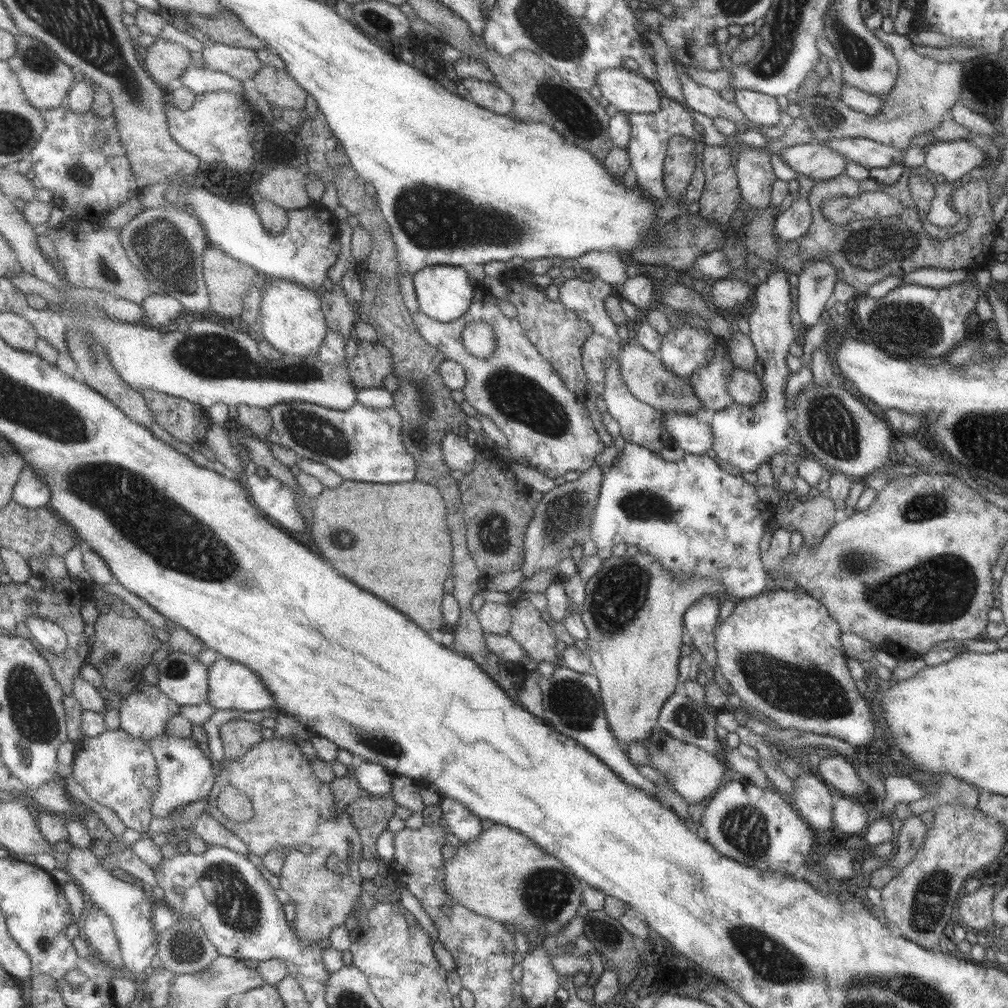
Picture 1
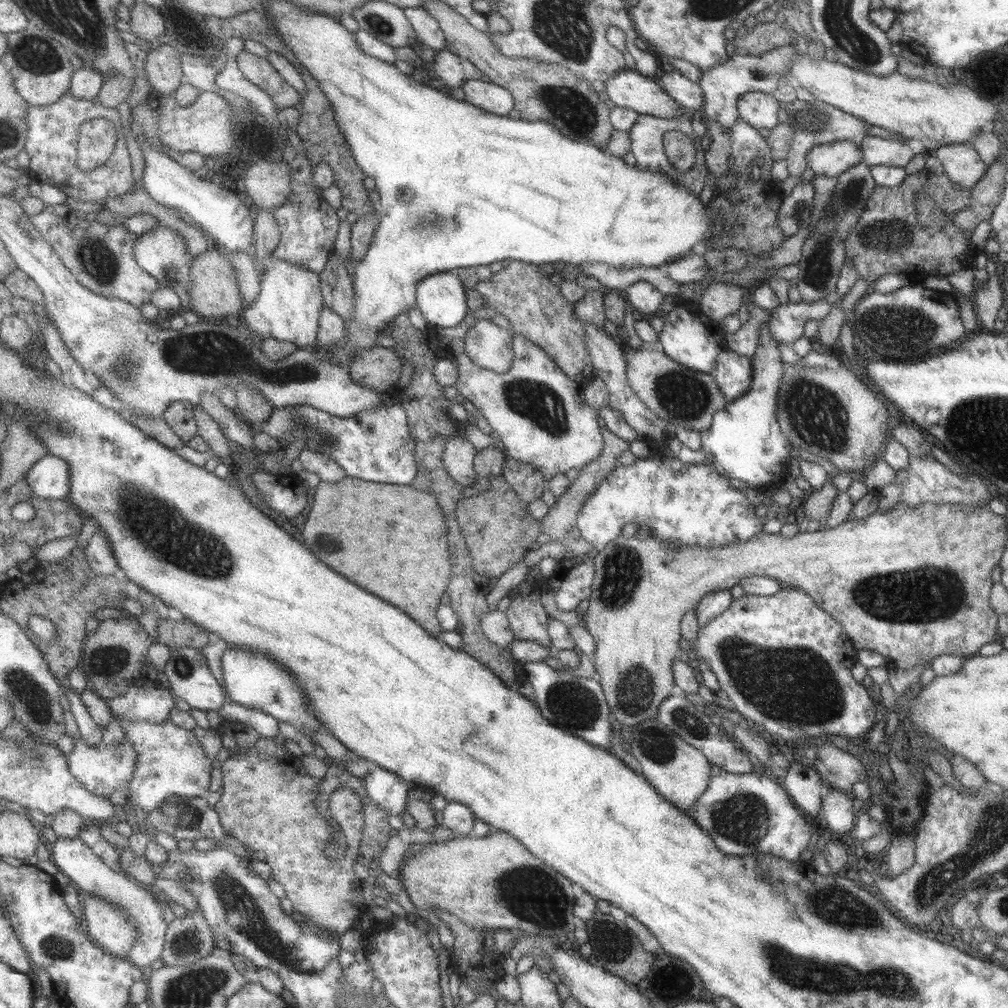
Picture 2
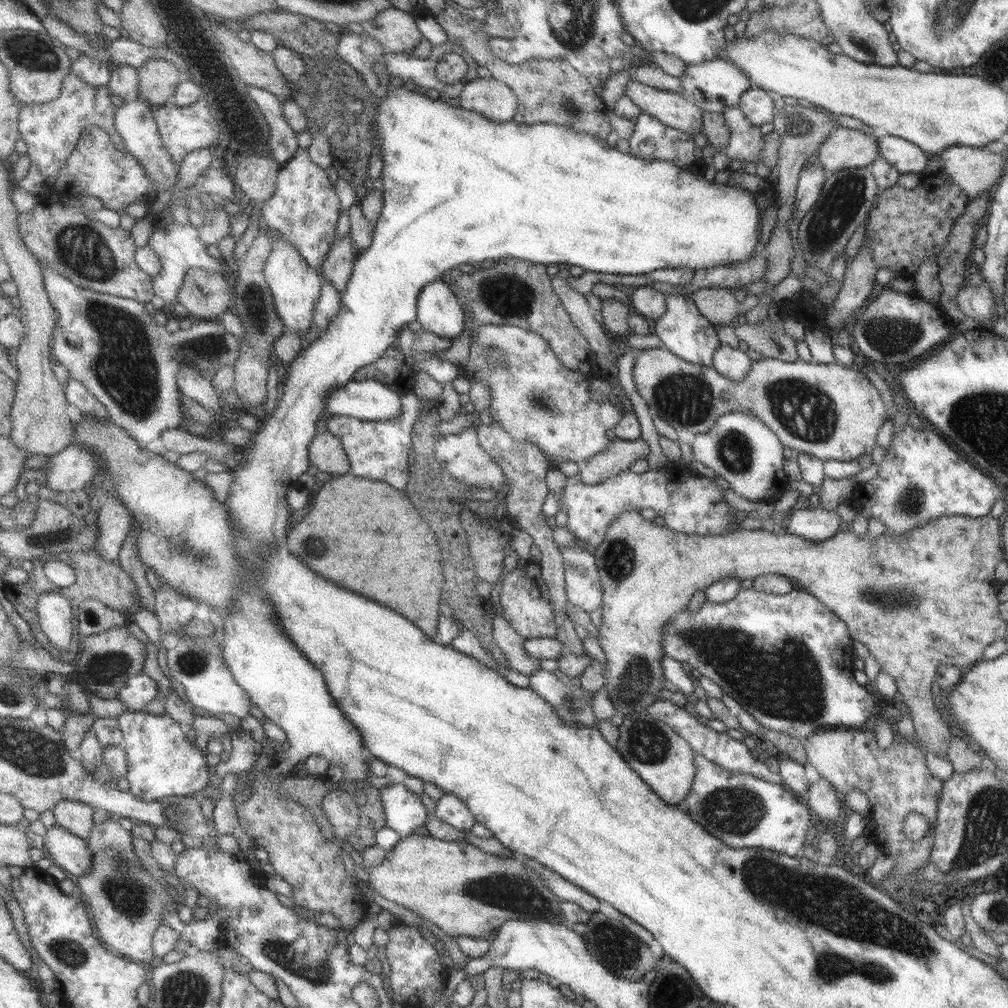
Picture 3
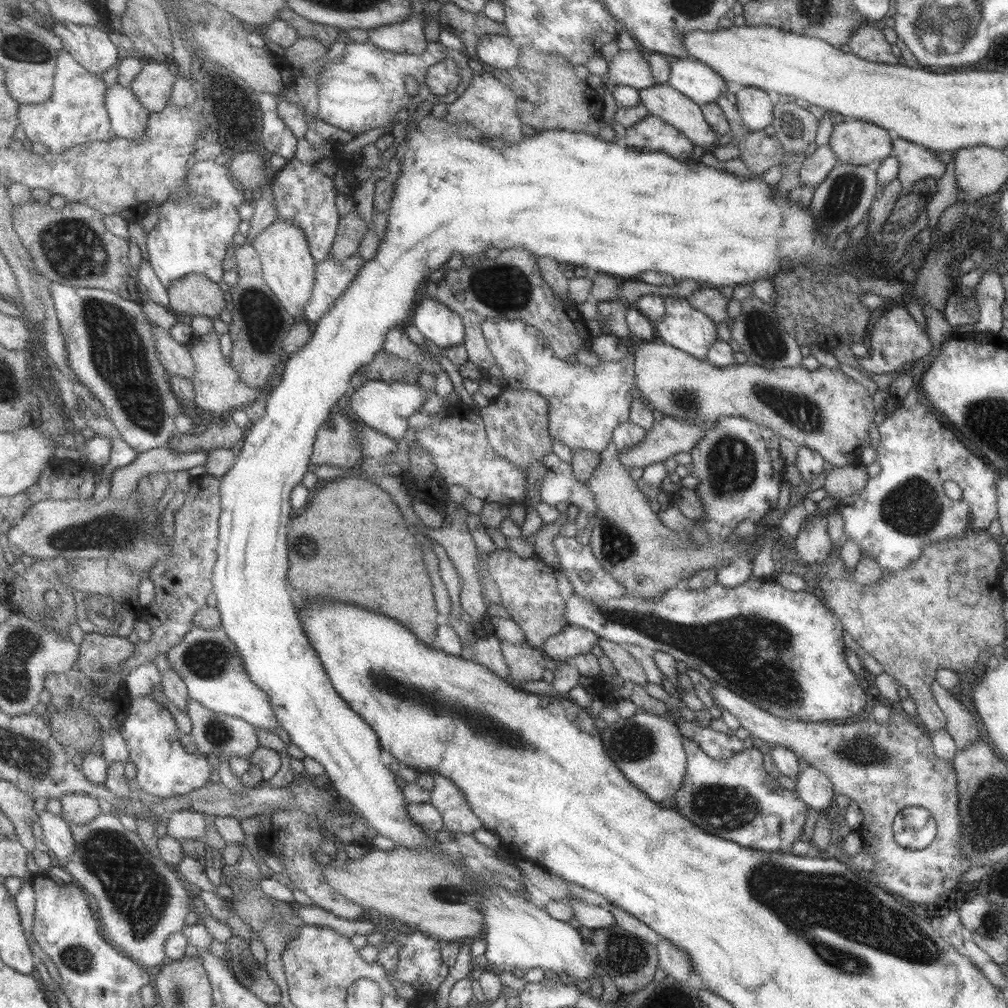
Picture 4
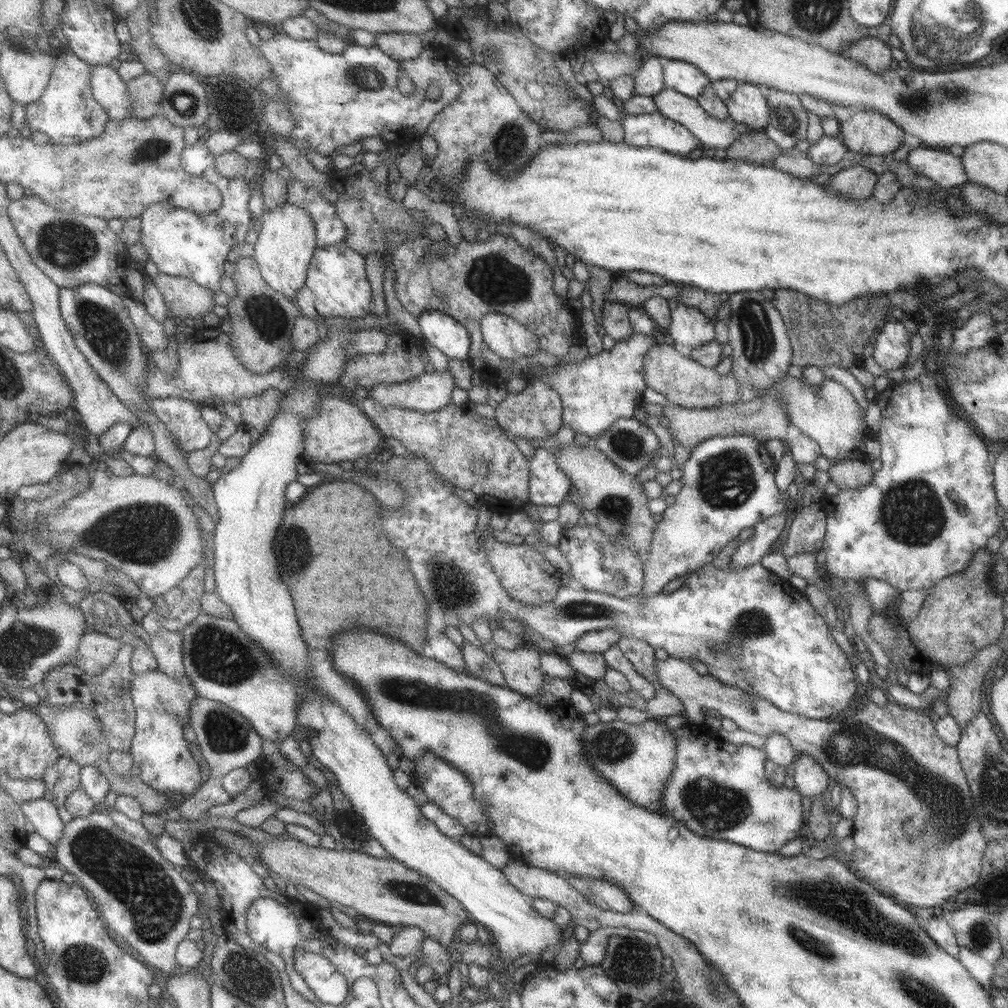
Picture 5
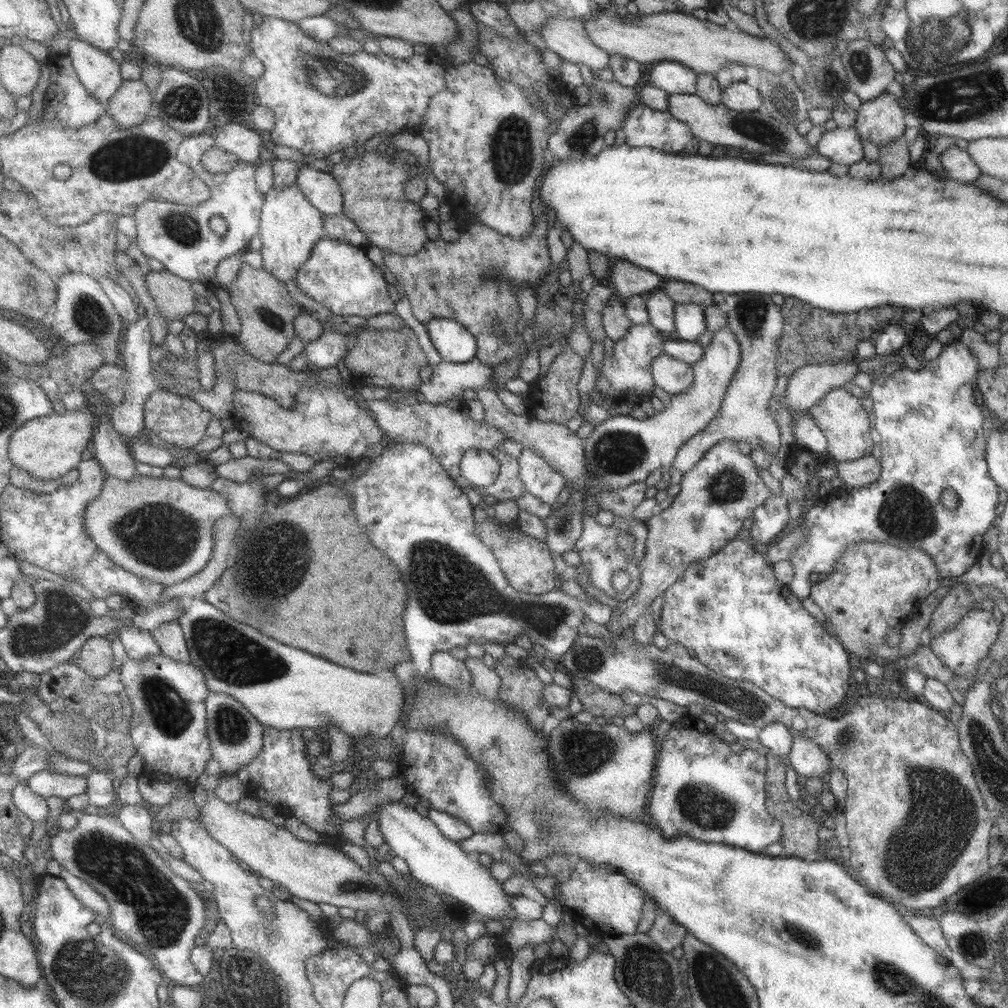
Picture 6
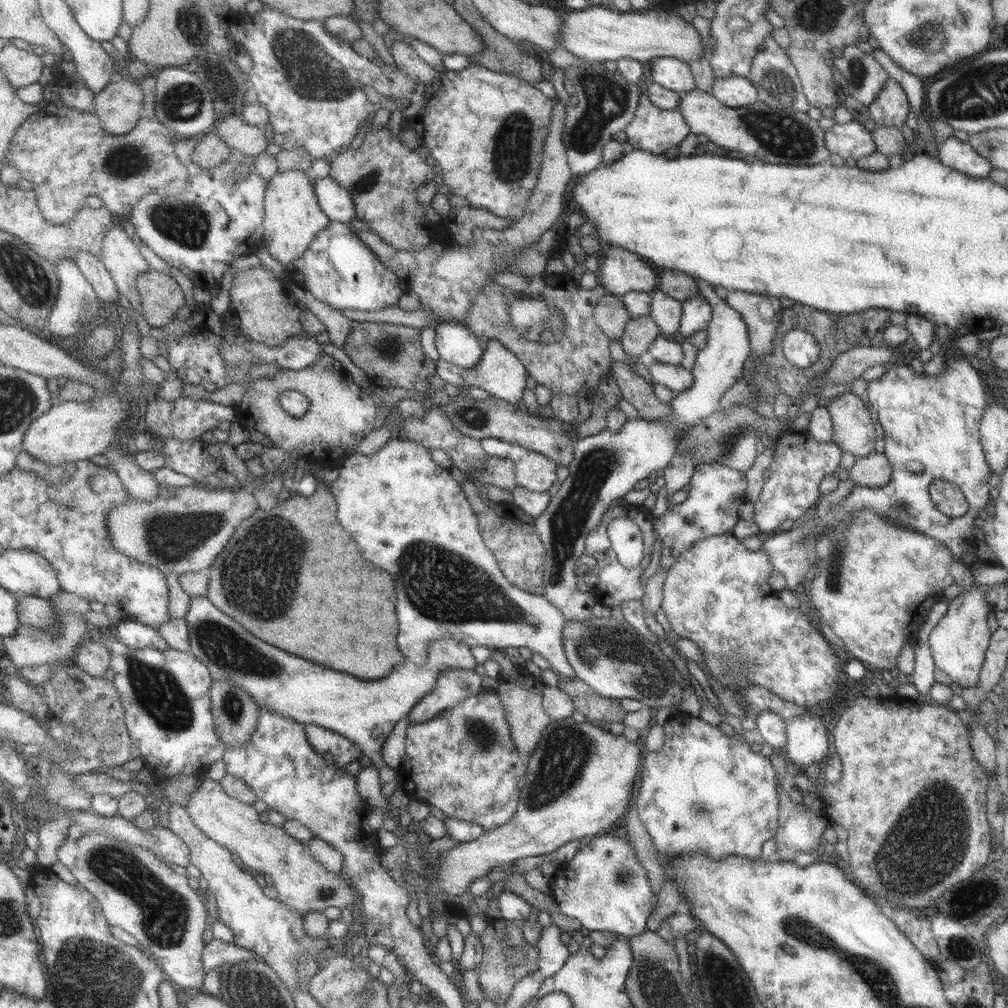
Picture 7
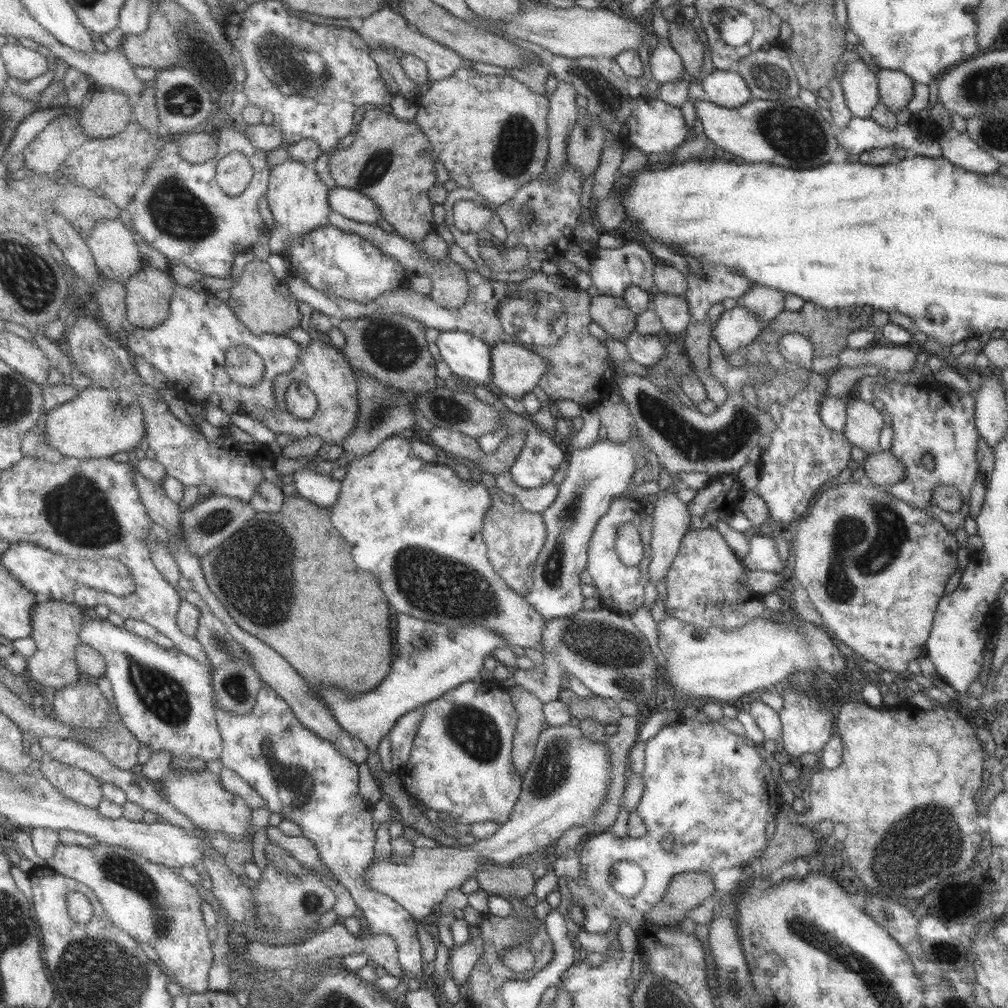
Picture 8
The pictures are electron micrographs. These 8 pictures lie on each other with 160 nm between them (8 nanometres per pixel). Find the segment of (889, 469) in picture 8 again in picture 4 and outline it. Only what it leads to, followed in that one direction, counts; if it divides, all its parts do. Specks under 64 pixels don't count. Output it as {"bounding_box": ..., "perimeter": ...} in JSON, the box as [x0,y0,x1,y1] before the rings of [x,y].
{"bounding_box":[822,461,869,499],"perimeter":[[[859,461],[845,466],[833,467],[826,473],[822,485],[826,496],[840,499],[857,494],[869,478],[865,467]]]}

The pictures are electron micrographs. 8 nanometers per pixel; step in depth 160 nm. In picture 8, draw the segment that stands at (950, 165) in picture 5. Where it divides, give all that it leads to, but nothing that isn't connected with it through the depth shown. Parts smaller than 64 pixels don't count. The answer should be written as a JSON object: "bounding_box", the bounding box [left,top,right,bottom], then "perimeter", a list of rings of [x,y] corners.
{"bounding_box":[938,128,1000,174],"perimeter":[[[953,128],[942,131],[938,143],[942,158],[971,173],[994,174],[1000,166],[995,158],[981,150],[965,132],[961,133]]]}

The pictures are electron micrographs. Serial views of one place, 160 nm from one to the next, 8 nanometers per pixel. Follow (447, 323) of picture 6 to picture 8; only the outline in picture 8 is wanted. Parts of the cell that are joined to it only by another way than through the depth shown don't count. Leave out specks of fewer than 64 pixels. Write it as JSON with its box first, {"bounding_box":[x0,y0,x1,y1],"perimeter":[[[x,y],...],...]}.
{"bounding_box":[436,330,492,383],"perimeter":[[[460,330],[442,331],[436,342],[442,360],[459,378],[492,383],[492,346],[477,335]]]}

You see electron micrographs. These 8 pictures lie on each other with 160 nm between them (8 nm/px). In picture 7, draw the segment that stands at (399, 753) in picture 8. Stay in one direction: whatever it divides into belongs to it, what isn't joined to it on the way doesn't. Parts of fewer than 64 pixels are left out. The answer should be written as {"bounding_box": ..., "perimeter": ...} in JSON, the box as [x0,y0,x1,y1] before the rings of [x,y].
{"bounding_box":[409,668,483,726],"perimeter":[[[449,668],[439,674],[439,681],[434,689],[413,708],[409,726],[431,720],[446,709],[465,701],[467,697],[479,695],[483,691],[483,677],[475,670]]]}

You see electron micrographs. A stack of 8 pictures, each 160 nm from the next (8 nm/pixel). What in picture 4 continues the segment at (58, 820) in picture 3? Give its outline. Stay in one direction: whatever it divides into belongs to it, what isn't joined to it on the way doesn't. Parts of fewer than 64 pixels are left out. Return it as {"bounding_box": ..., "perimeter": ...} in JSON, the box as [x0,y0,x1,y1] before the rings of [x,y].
{"bounding_box":[60,792,101,825],"perimeter":[[[73,792],[60,799],[62,804],[62,817],[70,825],[91,824],[101,812],[99,799],[85,792]]]}

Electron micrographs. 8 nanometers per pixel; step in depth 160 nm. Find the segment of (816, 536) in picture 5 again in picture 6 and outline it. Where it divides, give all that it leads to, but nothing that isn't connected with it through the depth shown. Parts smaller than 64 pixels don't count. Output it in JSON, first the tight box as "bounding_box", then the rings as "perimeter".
{"bounding_box":[654,523,850,714],"perimeter":[[[801,523],[795,526],[795,528],[793,527],[793,529],[786,531],[783,537],[778,537],[771,542],[765,554],[757,553],[747,540],[739,540],[736,537],[728,540],[724,548],[718,550],[715,554],[691,562],[683,571],[683,574],[681,574],[669,588],[664,590],[661,612],[658,616],[658,622],[654,620],[654,624],[657,628],[656,632],[661,632],[661,635],[663,635],[669,643],[677,643],[677,645],[681,645],[685,651],[691,650],[691,652],[695,654],[695,659],[713,673],[725,676],[731,680],[750,682],[757,686],[757,688],[761,688],[761,691],[769,694],[769,697],[783,703],[785,706],[789,706],[789,708],[805,709],[815,714],[823,714],[833,709],[833,707],[837,707],[843,700],[845,692],[847,692],[847,686],[849,686],[848,680],[850,680],[850,655],[844,650],[843,646],[839,644],[835,636],[828,634],[828,631],[821,627],[817,619],[809,615],[809,613],[803,609],[801,599],[793,596],[792,592],[788,592],[790,586],[782,585],[781,582],[777,582],[777,578],[774,577],[773,572],[774,562],[785,561],[789,558],[804,538],[806,538],[806,526]]]}

